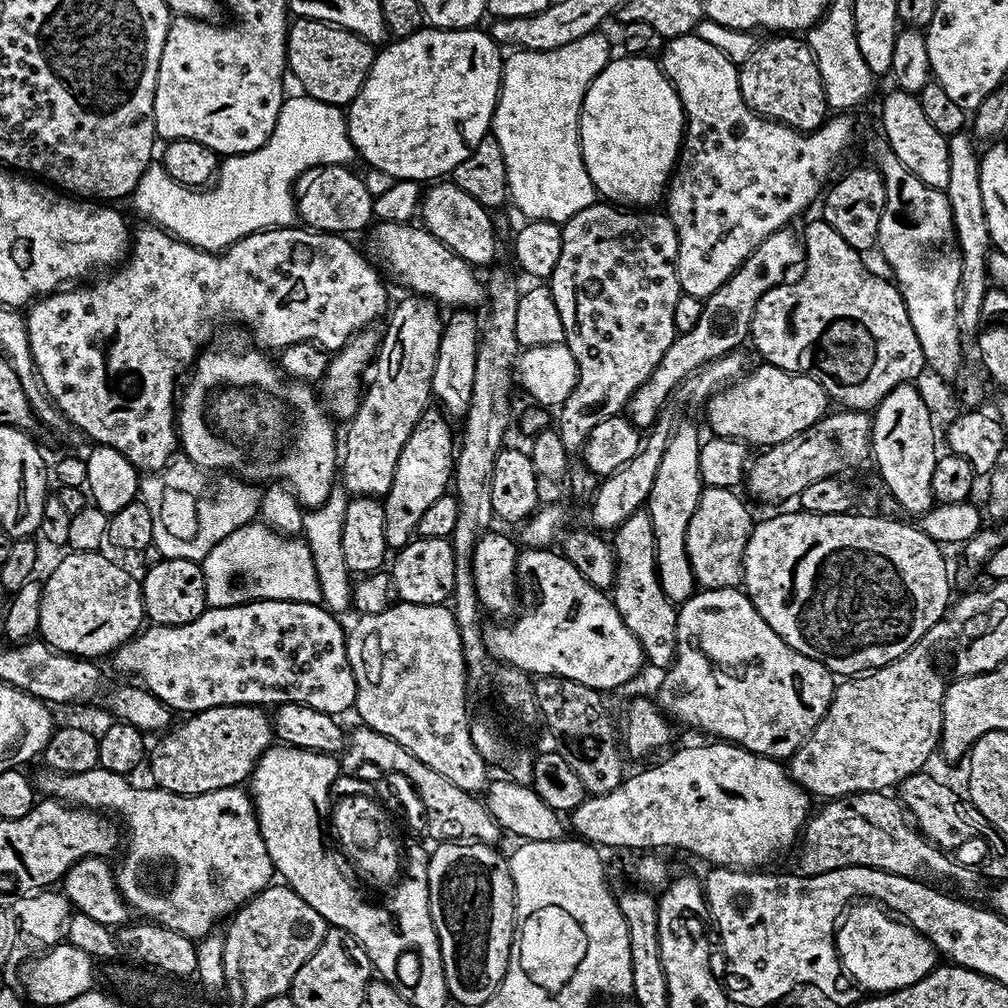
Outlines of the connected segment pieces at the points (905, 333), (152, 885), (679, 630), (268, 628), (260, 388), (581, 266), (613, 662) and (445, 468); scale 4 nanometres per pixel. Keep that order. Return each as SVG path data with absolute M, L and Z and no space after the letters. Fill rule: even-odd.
M816 218L805 226L804 232L802 228L802 243L804 246L804 259L802 261L802 269L804 273L797 278L796 281L778 284L774 288L768 288L758 298L758 302L754 306L752 314L752 331L750 333L750 344L756 347L756 352L760 355L759 359L765 364L773 364L787 372L797 372L803 376L809 376L815 380L819 380L820 384L826 390L829 401L838 403L848 410L872 410L880 403L882 398L886 398L886 394L890 394L890 390L894 386L915 381L916 375L920 371L925 371L926 361L922 354L922 346L918 342L918 334L914 334L914 326L910 326L910 314L904 305L904 299L900 293L899 287L891 279L883 280L880 276L875 276L872 272L864 269L861 253L856 252L846 242L846 238L842 238L842 234L838 234L838 230L834 230L834 226L830 226L822 218Z
M99 766L86 770L82 774L66 774L65 772L54 772L51 770L44 770L40 777L35 777L34 783L45 797L55 798L69 806L79 806L81 808L90 808L99 810L104 814L113 814L117 812L120 815L119 823L125 824L128 827L128 853L120 860L120 868L115 869L116 885L122 894L122 898L127 902L129 909L133 913L136 912L137 917L143 918L145 921L161 924L170 930L178 930L178 934L186 934L191 940L199 941L201 937L207 936L209 932L217 927L216 924L220 919L231 917L236 909L242 904L248 903L252 897L260 893L261 890L268 887L274 880L274 869L272 866L272 859L266 850L266 842L262 842L262 834L260 827L256 821L256 809L252 802L252 797L243 787L237 786L234 788L223 788L222 790L214 790L206 794L198 794L197 796L179 796L173 792L166 791L165 788L157 788L149 786L149 788L135 788L131 784L127 775L119 776L110 770L101 768Z
M739 587L735 588L705 588L693 591L687 600L679 605L676 614L676 651L672 658L672 663L668 665L663 673L664 681L660 684L660 689L654 693L654 699L661 712L673 721L681 720L684 724L689 724L692 728L701 728L704 732L709 732L709 737L719 738L724 742L739 744L748 752L753 752L759 756L771 756L773 758L788 758L796 752L801 744L808 739L808 735L818 726L818 722L826 714L826 710L832 705L832 693L834 691L834 676L829 672L828 667L822 662L818 662L809 656L798 654L758 614L758 610L752 605L752 600Z
M250 600L247 604L231 604L228 608L209 607L198 618L194 618L185 624L158 624L148 626L139 634L121 644L114 653L116 668L120 672L129 672L144 688L152 692L173 713L195 714L202 710L210 710L227 704L250 704L253 706L275 705L276 692L289 704L305 704L314 710L322 710L326 714L339 717L340 712L351 713L356 706L356 683L354 682L354 670L350 670L350 658L346 654L348 637L346 628L339 624L337 617L320 604L307 604L306 602L294 602L293 600Z
M220 348L217 352L204 350L197 355L194 367L191 369L192 377L188 380L188 389L181 391L178 396L178 444L182 449L183 455L189 460L205 470L215 470L220 474L231 474L245 482L280 482L284 481L287 487L291 488L296 494L296 499L300 501L305 509L315 510L319 504L324 504L326 498L331 494L334 481L338 476L338 432L332 429L334 420L326 411L321 397L312 393L313 385L308 382L301 382L295 378L286 379L285 373L274 363L267 351L255 350L256 352L231 352L228 348ZM304 432L304 440L296 440Z
M597 202L586 210L578 210L578 214L574 214L574 218L570 218L560 229L562 254L558 254L558 266L554 266L552 271L550 287L554 294L554 302L558 305L558 314L562 318L564 343L568 345L570 354L574 354L576 363L576 385L570 390L566 402L559 405L558 408L558 412L560 412L558 431L570 454L579 453L583 449L590 430L594 426L598 426L598 422L606 422L606 418L619 416L625 411L629 398L647 382L650 374L656 369L658 362L678 335L674 326L674 302L678 302L678 298L682 295L675 265L678 254L678 234L674 230L670 218L663 211L652 211L656 210L629 210L627 207L617 206L611 202Z
M551 547L524 548L517 555L516 582L522 611L511 622L501 623L501 628L488 628L483 633L488 655L532 678L561 676L601 690L622 687L646 664L638 638L626 630L611 599L582 578L559 551L552 551Z
M443 411L424 412L410 438L406 438L406 446L402 446L402 454L398 456L398 466L394 470L394 482L390 482L390 490L382 498L389 549L405 548L417 535L422 514L426 514L426 510L430 510L430 506L449 491L453 479L454 442L452 446L452 428L448 423L449 417Z

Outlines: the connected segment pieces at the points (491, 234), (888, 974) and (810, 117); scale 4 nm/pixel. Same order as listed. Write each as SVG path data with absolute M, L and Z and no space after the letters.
M441 178L429 183L423 189L418 209L422 227L442 242L465 262L473 266L491 265L496 256L496 228L492 225L489 209L484 208L462 186L458 186L450 178Z
M865 900L851 905L837 925L836 952L841 969L849 973L861 989L876 994L913 985L938 964L938 953L928 939L890 915L881 905Z
M772 34L769 37L761 44L759 41L738 65L742 98L750 110L766 120L775 120L798 132L813 132L824 123L830 109L812 48L807 39L796 34Z

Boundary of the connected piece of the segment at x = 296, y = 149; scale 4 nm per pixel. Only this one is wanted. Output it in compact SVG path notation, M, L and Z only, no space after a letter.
M289 95L284 101L282 110L278 110L278 122L274 122L274 130L268 141L253 152L243 152L240 156L221 159L211 186L203 190L188 188L185 184L179 184L177 180L170 178L163 163L153 162L142 174L138 186L132 192L130 203L145 216L143 218L145 221L155 224L156 227L172 233L178 239L185 240L204 252L217 253L230 247L236 240L260 232L263 228L289 227L298 216L298 204L294 199L292 183L307 168L316 170L329 164L348 166L353 163L351 160L356 159L356 148L350 142L345 113L337 105L318 102L313 96Z

